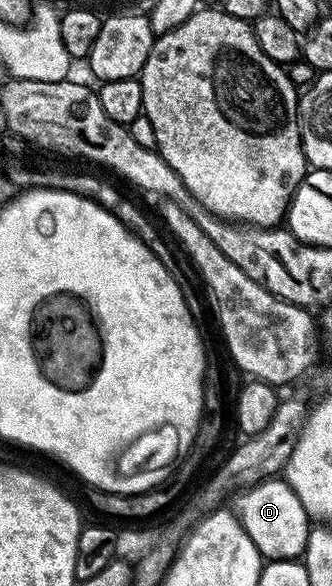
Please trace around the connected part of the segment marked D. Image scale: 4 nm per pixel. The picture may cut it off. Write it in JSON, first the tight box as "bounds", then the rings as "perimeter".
{"bounds":[234,478,310,561],"perimeter":[[[283,478],[263,479],[252,487],[243,488],[236,497],[234,514],[242,529],[246,529],[250,541],[254,541],[260,556],[268,561],[299,560],[303,556],[310,530],[310,516]]]}

